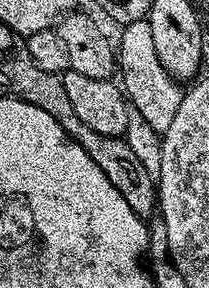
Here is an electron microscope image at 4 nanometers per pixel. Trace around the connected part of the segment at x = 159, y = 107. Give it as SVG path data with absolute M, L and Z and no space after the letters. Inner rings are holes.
M146 19L134 21L122 26L123 33L117 37L117 73L121 80L121 88L129 102L130 108L145 118L145 123L153 127L153 131L162 134L169 131L177 107L181 107L184 90L180 82L161 67L161 59L157 59L157 47L153 47L153 31L149 31Z

